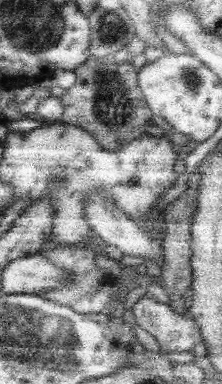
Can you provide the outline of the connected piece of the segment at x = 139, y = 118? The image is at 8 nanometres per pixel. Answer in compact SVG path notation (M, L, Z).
M114 53L100 59L88 58L74 71L76 84L66 89L60 97L63 103L60 121L89 131L97 139L98 145L106 151L116 151L118 147L124 147L126 143L146 133L148 124L154 124L153 113L138 87L137 71L131 61L116 64L113 56Z

